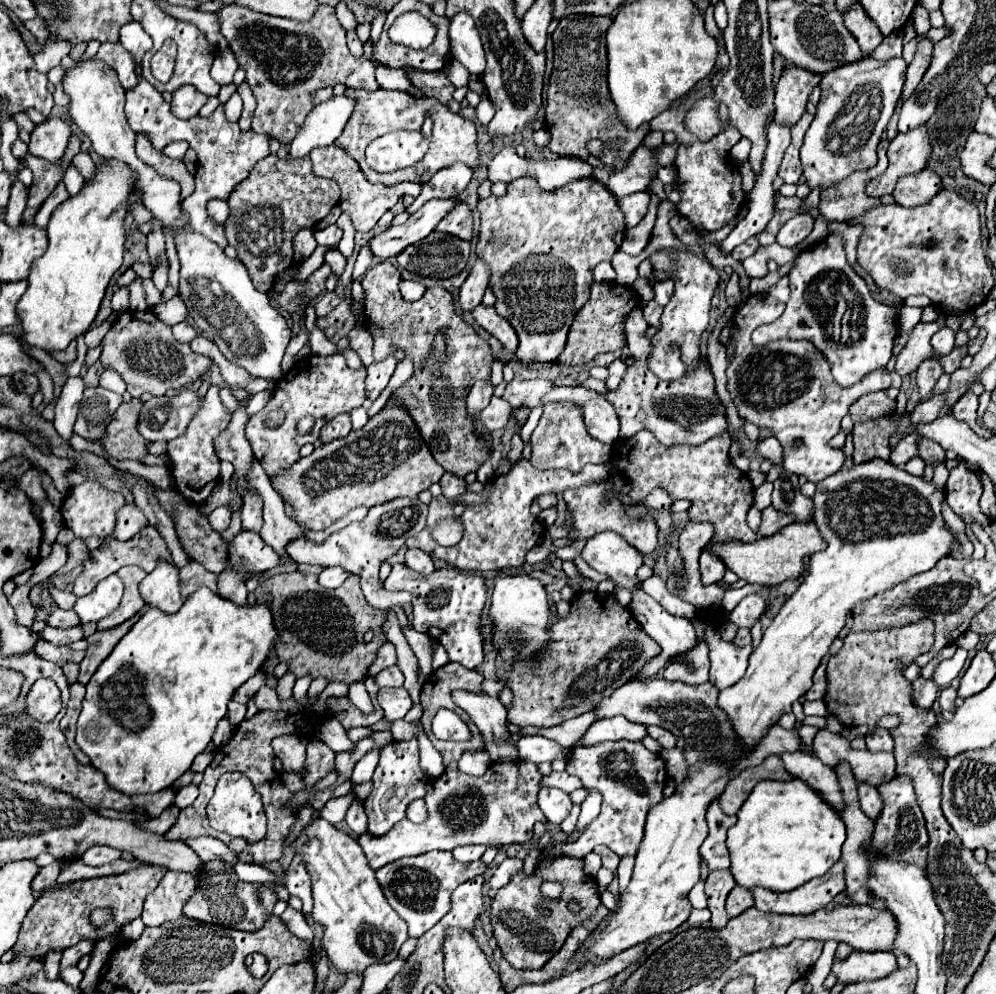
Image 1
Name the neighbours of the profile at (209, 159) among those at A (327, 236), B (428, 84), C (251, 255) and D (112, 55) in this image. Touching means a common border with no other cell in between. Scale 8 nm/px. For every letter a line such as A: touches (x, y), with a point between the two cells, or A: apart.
A: apart
B: apart
C: touches (246, 176)
D: touches (135, 84)

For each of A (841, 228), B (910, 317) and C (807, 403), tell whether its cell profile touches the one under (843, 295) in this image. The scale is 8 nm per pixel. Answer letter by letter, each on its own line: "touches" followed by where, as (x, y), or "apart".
A: touches (844, 248)
B: touches (896, 320)
C: touches (828, 362)

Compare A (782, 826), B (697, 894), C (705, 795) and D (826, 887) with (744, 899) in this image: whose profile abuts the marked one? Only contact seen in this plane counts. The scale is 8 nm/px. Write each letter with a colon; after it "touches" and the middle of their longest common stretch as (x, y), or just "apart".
A: touches (743, 886)
B: apart
C: apart
D: touches (752, 897)

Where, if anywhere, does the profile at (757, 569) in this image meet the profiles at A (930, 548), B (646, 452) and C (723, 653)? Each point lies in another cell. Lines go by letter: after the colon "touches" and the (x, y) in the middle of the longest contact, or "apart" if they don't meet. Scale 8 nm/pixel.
A: touches (819, 549)
B: touches (729, 541)
C: apart

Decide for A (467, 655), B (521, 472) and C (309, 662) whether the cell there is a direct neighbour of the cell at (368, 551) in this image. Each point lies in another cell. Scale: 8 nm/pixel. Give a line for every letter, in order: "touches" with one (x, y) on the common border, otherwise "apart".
A: touches (399, 590)
B: touches (423, 529)
C: touches (364, 594)

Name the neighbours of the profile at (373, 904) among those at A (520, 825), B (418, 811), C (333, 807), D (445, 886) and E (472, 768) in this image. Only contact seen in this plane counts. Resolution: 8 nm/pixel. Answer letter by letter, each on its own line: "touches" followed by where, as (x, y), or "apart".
A: touches (365, 856)
B: apart
C: touches (327, 820)
D: touches (390, 904)
E: apart

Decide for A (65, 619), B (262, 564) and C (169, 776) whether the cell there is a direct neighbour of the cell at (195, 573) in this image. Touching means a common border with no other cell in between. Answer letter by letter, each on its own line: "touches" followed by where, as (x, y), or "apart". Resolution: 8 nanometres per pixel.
A: apart
B: touches (217, 583)
C: touches (201, 587)

